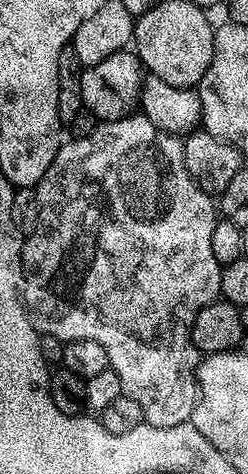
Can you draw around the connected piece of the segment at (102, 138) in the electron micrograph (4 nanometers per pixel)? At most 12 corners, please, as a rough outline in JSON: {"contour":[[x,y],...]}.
{"contour":[[146,116],[62,143],[19,248],[42,337],[190,423],[215,200]]}

